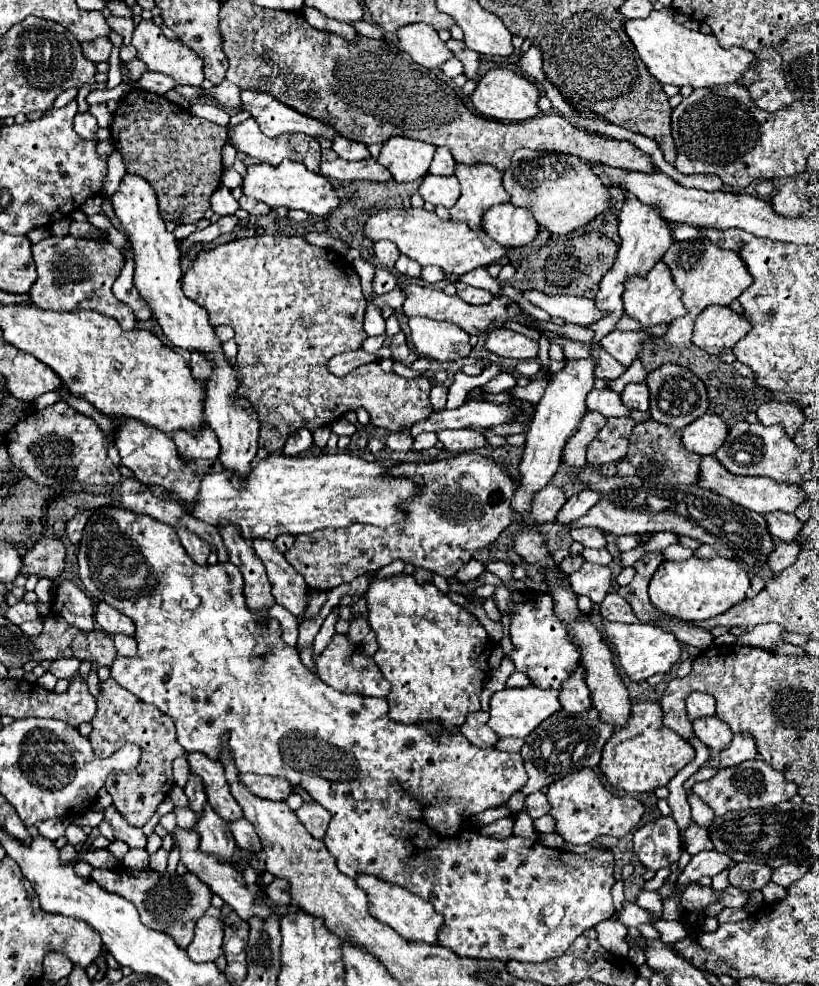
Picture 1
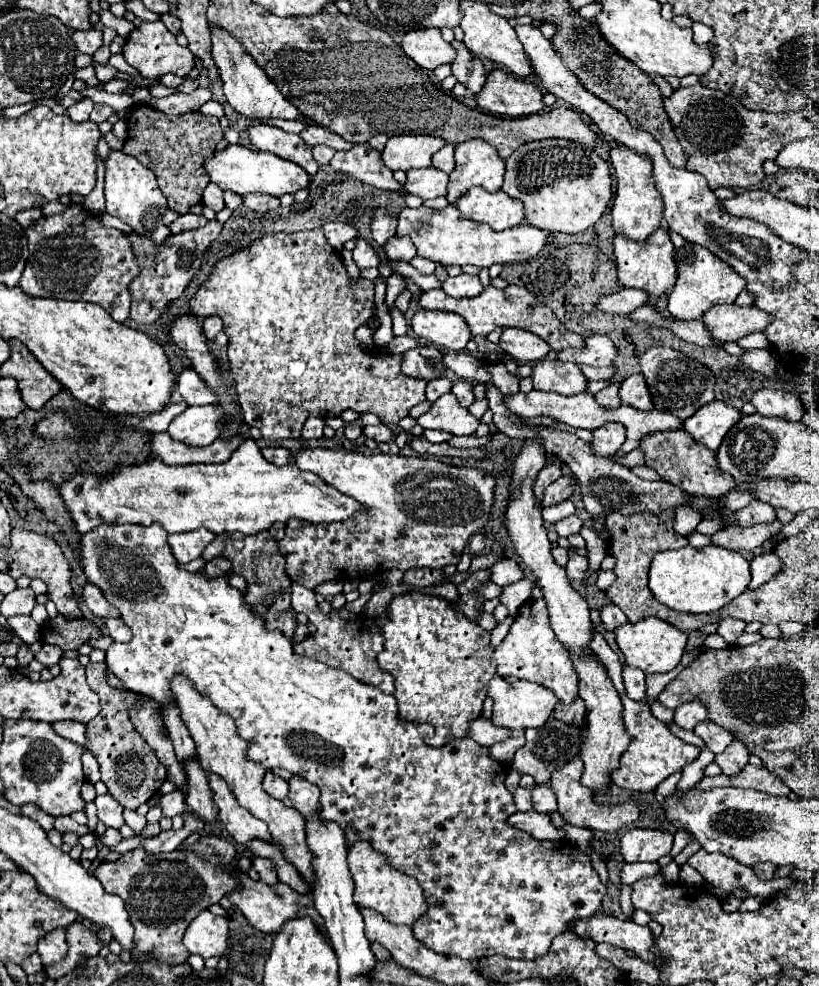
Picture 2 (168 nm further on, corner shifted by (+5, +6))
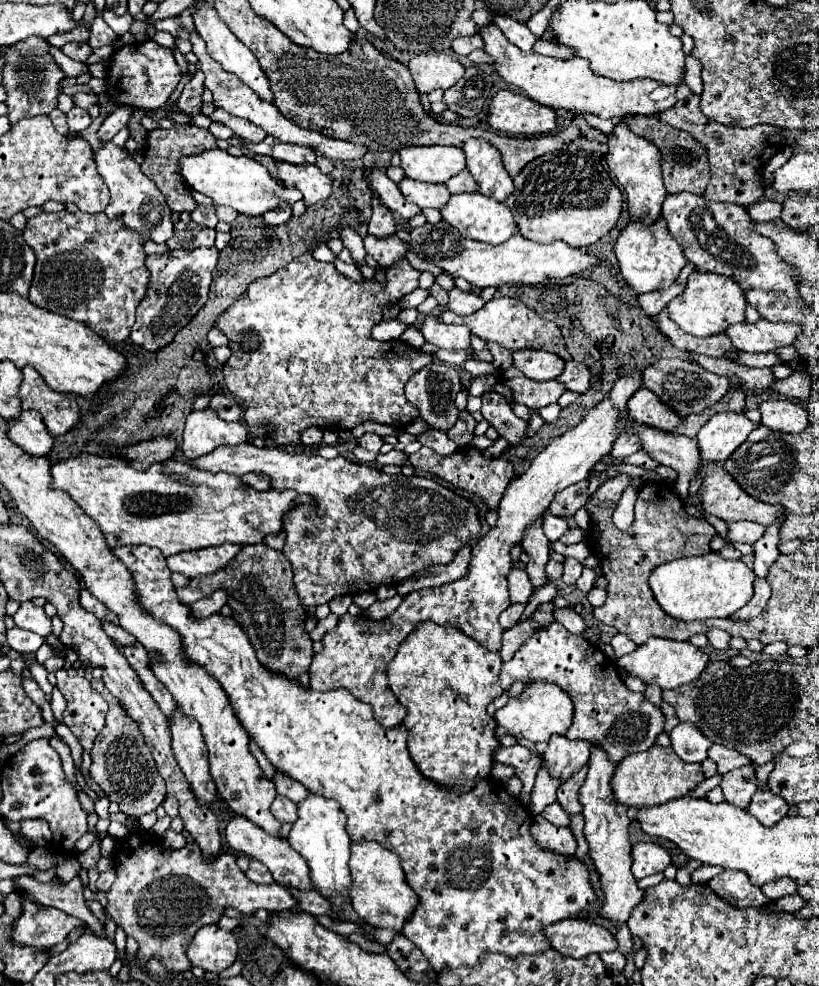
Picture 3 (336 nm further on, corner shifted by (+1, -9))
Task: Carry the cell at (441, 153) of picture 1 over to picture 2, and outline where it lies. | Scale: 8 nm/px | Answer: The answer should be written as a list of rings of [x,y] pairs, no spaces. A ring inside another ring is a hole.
[[[445,145],[439,153],[433,157],[433,167],[451,173],[455,169],[455,157],[453,157],[453,145]]]

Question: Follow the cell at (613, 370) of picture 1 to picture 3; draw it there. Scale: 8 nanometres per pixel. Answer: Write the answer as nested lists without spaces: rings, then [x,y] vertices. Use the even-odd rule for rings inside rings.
[[[493,298],[481,310],[477,310],[471,316],[455,316],[451,310],[445,310],[437,318],[441,322],[447,322],[447,324],[465,324],[465,326],[471,328],[471,332],[475,336],[483,338],[485,342],[497,342],[499,346],[503,346],[507,350],[537,348],[537,350],[553,352],[553,354],[561,356],[563,360],[573,360],[571,354],[565,348],[565,342],[563,342],[559,326],[553,324],[553,322],[543,320],[537,312],[533,312],[529,306],[525,306],[517,298]]]

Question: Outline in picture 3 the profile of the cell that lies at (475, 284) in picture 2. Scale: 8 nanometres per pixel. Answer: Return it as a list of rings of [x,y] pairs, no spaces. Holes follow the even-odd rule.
[[[453,288],[449,290],[449,304],[447,308],[459,316],[469,316],[473,312],[477,312],[479,308],[483,308],[483,298],[473,294],[473,292],[465,292],[461,288]]]

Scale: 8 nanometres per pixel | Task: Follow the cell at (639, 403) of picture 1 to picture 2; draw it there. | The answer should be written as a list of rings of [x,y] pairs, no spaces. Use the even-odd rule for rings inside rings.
[[[635,373],[635,375],[627,377],[627,379],[621,383],[619,395],[621,395],[621,401],[623,401],[625,405],[631,405],[631,407],[641,409],[641,411],[653,409],[651,395],[649,395],[649,389],[647,389],[647,385],[645,385],[645,377],[643,377],[641,373]]]

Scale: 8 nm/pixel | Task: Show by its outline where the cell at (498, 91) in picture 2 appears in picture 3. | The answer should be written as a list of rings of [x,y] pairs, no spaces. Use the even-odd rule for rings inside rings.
[[[501,90],[493,96],[489,104],[487,122],[491,128],[513,134],[513,136],[531,136],[531,134],[547,134],[555,130],[555,110],[549,106],[541,106],[529,96]]]

